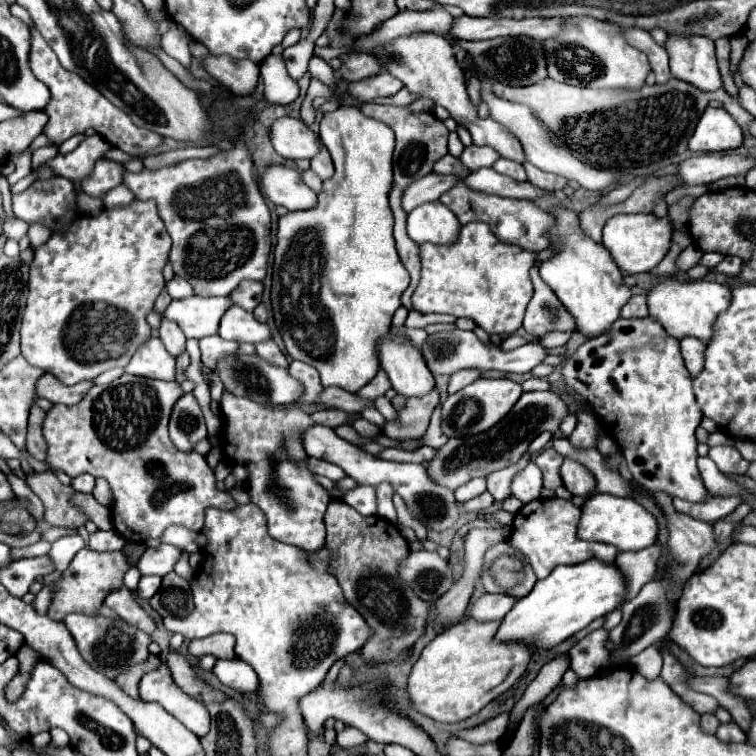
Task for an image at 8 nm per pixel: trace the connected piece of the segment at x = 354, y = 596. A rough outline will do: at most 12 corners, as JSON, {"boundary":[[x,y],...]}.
{"boundary":[[342,500],[324,514],[330,572],[390,662],[424,634],[428,602],[398,576],[398,526]]}

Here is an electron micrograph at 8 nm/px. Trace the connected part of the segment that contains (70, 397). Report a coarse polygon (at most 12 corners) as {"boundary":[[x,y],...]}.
{"boundary":[[42,374],[36,398],[52,404],[78,404],[92,386],[64,386],[52,374]]}

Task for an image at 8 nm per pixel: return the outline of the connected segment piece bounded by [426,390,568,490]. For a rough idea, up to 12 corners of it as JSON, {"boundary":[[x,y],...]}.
{"boundary":[[524,392],[480,436],[448,438],[428,464],[456,490],[518,462],[568,406],[554,392]]}

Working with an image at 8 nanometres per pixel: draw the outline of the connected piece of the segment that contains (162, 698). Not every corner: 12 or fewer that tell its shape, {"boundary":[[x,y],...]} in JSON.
{"boundary":[[166,664],[144,674],[140,698],[164,706],[198,738],[210,730],[200,700],[174,684]]}

